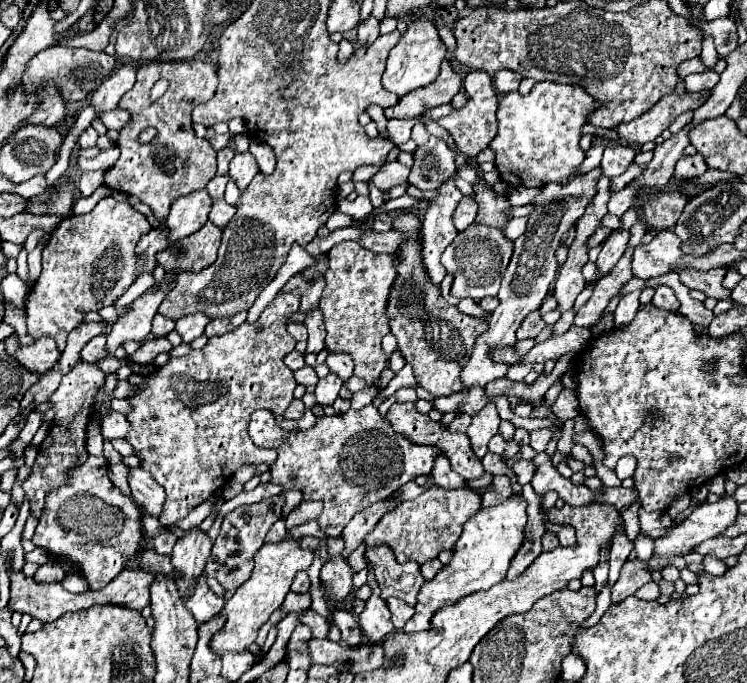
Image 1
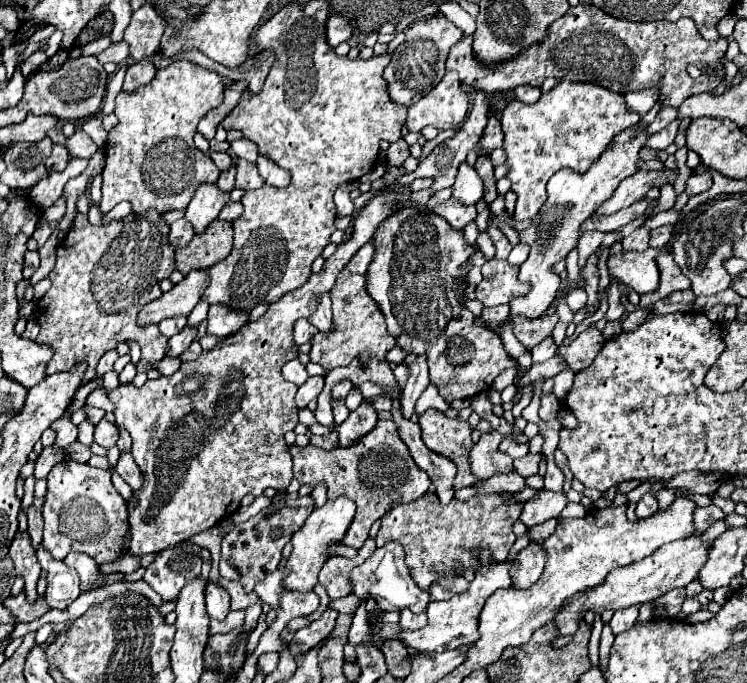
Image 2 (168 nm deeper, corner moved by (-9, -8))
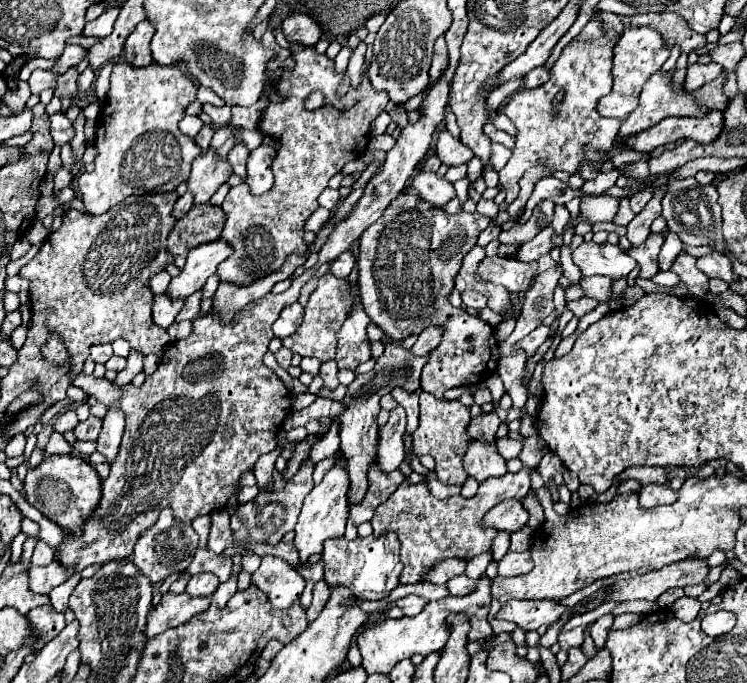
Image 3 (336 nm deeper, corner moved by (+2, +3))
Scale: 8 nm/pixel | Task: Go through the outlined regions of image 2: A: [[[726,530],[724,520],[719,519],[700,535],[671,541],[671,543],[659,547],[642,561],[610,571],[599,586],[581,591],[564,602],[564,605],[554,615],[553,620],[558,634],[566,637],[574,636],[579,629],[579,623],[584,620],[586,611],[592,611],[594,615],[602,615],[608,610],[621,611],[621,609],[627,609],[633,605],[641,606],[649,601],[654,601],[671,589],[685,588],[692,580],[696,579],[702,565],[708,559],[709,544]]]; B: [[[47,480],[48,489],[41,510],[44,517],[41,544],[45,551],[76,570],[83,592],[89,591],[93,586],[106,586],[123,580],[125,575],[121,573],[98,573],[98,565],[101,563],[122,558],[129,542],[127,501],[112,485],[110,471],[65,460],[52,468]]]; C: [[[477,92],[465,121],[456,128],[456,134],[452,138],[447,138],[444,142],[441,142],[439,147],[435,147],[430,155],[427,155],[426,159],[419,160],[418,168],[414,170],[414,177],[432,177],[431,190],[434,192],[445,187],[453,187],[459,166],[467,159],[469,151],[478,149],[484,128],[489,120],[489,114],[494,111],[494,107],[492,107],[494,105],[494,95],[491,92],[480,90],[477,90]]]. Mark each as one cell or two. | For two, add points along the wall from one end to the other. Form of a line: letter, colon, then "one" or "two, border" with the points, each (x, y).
A: one
B: two, border (63, 560), (70, 551), (78, 550), (88, 555), (97, 565)
C: one

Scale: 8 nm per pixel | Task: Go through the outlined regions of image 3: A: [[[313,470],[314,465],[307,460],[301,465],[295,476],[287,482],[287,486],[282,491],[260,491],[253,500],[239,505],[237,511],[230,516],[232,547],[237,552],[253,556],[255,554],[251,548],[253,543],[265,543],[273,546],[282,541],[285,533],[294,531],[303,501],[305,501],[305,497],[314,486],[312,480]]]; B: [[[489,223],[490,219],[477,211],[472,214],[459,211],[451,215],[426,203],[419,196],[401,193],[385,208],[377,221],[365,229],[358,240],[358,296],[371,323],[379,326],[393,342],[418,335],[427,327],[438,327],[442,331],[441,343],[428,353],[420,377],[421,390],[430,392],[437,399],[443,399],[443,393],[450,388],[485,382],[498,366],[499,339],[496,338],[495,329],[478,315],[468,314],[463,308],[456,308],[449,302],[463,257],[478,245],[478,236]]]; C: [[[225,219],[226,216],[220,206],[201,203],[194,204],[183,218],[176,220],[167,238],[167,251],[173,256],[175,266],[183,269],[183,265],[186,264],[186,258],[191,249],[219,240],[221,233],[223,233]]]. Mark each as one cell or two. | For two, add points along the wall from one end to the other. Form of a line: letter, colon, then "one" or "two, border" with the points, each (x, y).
A: one
B: one
C: one

